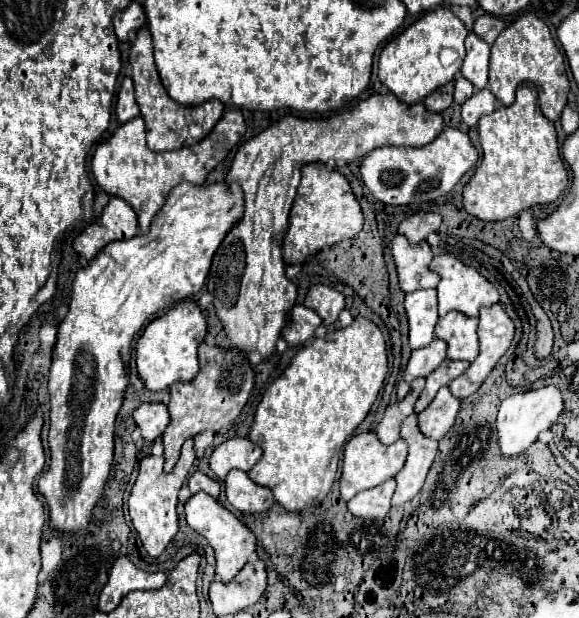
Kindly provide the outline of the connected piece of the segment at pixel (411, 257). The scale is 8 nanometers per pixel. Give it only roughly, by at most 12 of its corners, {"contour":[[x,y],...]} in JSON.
{"contour":[[395,235],[391,253],[405,293],[437,287],[427,241]]}

